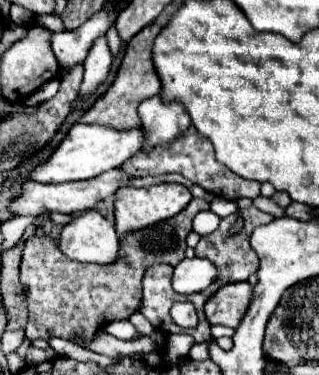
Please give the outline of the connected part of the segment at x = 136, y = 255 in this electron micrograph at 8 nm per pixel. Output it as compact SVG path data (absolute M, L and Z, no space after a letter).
M193 198L185 210L181 210L181 214L177 214L175 218L163 220L147 230L139 230L135 234L127 234L121 238L121 250L119 250L119 258L117 262L109 264L109 266L97 266L97 264L83 264L77 260L67 258L57 240L53 240L51 236L29 236L25 242L25 250L23 250L23 258L21 258L21 284L25 288L27 294L27 306L29 306L29 322L25 328L25 338L27 340L51 340L51 338L65 338L75 342L75 338L81 338L83 342L91 342L93 334L107 326L113 320L127 320L131 314L135 314L141 306L141 278L147 270L147 266L153 266L157 262L181 262L185 258L185 238L191 232L191 224L197 212L201 210L209 210L209 202L205 202L203 198Z

